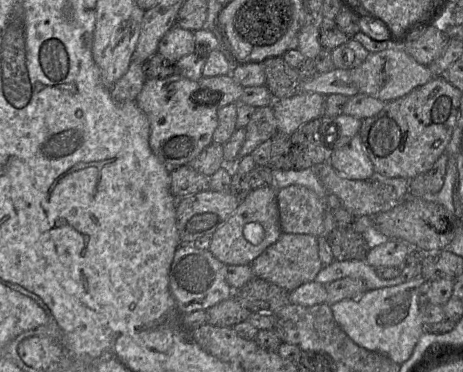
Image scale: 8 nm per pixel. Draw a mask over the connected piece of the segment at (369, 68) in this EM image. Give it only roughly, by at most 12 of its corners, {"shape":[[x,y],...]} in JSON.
{"shape":[[404,48],[369,52],[350,72],[383,102],[434,78]]}

